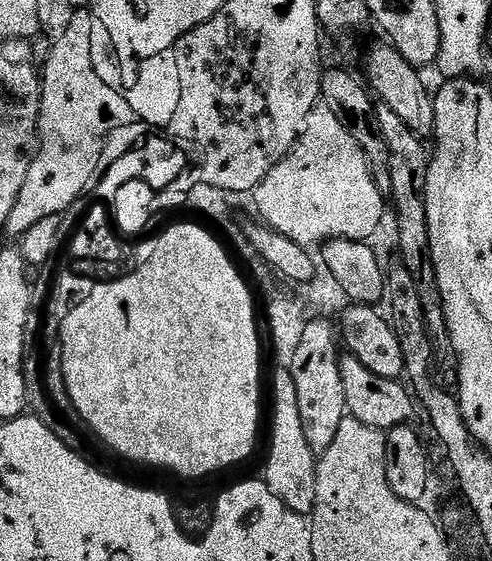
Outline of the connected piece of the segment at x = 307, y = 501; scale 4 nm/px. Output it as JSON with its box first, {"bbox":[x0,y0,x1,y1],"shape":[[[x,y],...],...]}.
{"bbox":[264,368,317,516],"shape":[[[276,368],[273,379],[273,423],[269,455],[265,467],[264,482],[271,492],[287,508],[301,516],[308,516],[316,503],[317,455],[305,438],[301,411],[298,408],[297,385],[294,384],[290,368]]]}

